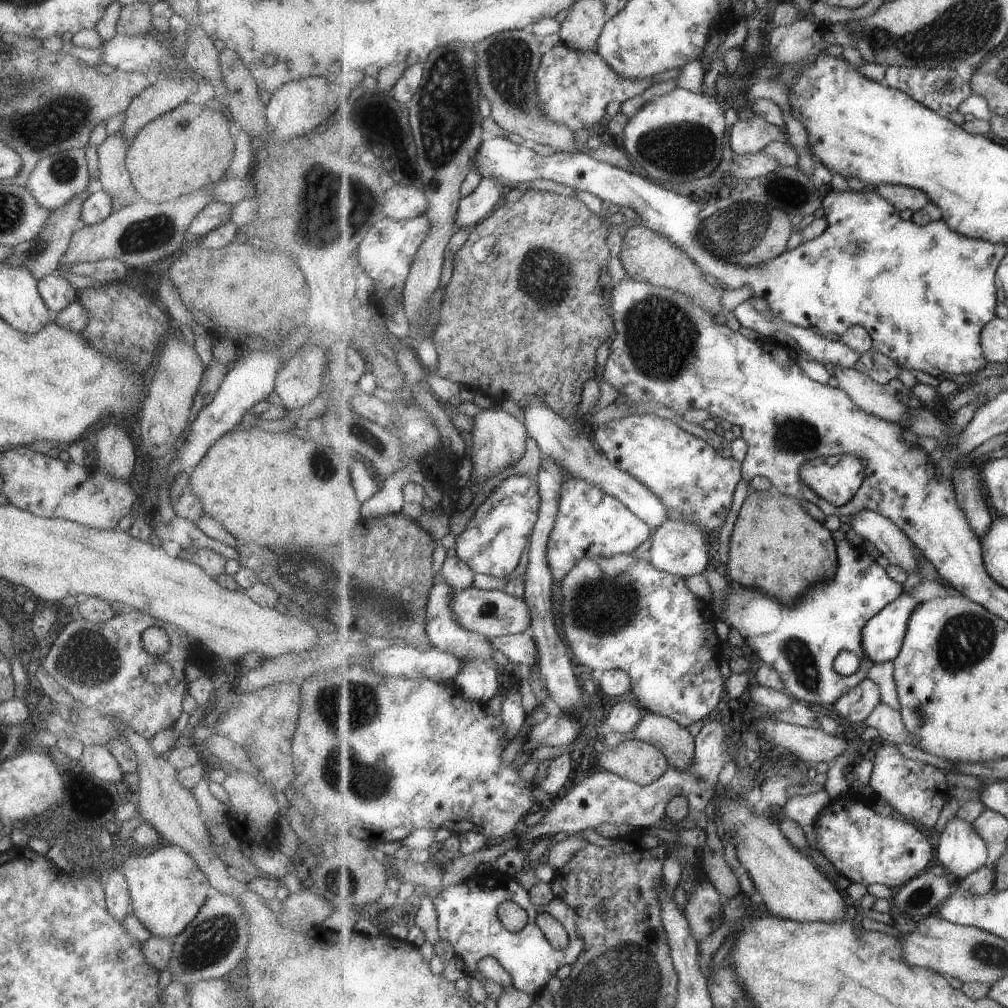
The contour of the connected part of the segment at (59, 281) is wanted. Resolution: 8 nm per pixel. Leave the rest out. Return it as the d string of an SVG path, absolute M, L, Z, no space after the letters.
M56 273L48 274L36 283L39 296L41 296L41 300L49 312L57 313L63 310L65 306L69 306L71 302L78 300L77 289Z

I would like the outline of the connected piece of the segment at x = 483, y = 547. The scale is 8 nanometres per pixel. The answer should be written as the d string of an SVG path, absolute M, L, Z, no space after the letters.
M527 474L511 475L472 514L466 529L457 535L455 551L466 562L474 574L489 574L497 578L508 577L521 562L521 556L529 544L533 528L539 518L541 507L539 481Z

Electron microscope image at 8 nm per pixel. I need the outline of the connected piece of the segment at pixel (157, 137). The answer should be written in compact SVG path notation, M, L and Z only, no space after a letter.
M181 103L148 122L126 152L127 172L138 196L159 204L221 181L235 150L229 125L215 108L197 103Z

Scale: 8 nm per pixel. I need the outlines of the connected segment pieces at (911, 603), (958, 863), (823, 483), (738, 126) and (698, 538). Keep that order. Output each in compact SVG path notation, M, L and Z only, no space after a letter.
M905 592L874 616L863 630L863 650L873 664L894 661L899 656L909 627L909 620L920 602Z
M953 817L940 834L936 858L957 883L987 864L988 844L973 828L973 823Z
M853 454L821 456L803 464L801 478L809 488L834 504L844 507L862 488L867 476L867 464Z
M759 114L749 120L738 120L728 133L728 146L739 155L757 154L773 141L785 143L789 135L785 129L770 124Z
M668 518L652 536L652 546L649 549L651 564L662 571L686 578L701 574L709 566L709 534L705 534L697 524L687 520Z

